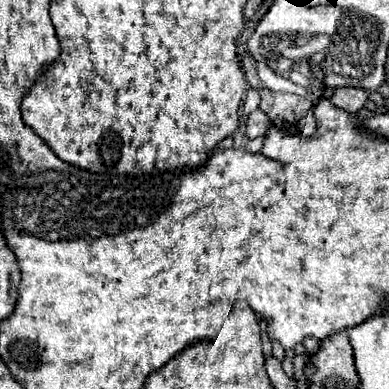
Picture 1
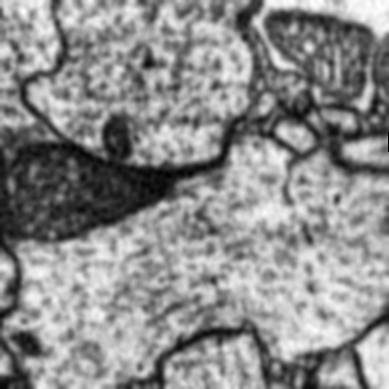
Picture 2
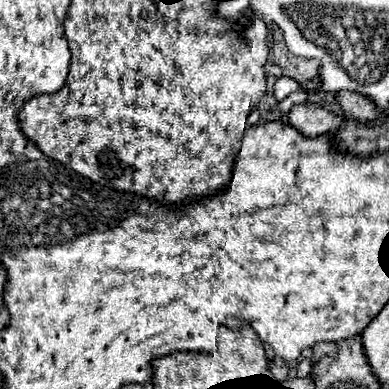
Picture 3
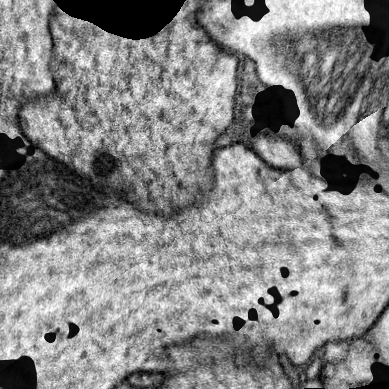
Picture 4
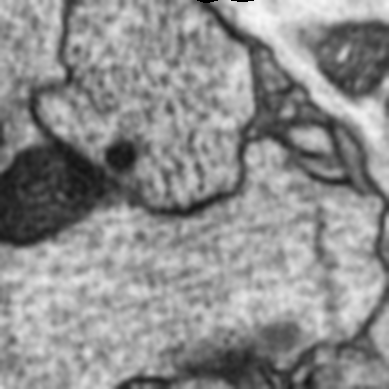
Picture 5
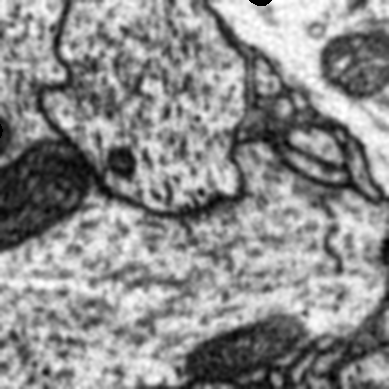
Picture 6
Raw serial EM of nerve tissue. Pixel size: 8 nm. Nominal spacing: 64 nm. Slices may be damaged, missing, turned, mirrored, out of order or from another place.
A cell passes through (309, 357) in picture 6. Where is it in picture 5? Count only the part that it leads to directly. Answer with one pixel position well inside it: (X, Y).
(301, 375)

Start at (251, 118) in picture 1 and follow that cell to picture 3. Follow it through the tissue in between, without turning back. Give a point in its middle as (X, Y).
(284, 86)

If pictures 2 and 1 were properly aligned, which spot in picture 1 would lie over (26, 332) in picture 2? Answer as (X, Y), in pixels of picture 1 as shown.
(21, 342)

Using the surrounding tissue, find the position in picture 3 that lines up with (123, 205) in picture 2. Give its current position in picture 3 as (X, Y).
(121, 218)

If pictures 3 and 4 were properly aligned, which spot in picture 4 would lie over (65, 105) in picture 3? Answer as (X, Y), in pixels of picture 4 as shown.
(59, 105)

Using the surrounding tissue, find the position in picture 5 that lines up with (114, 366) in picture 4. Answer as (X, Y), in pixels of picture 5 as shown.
(113, 371)

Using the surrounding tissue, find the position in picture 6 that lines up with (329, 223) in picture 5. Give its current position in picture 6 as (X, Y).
(337, 229)

